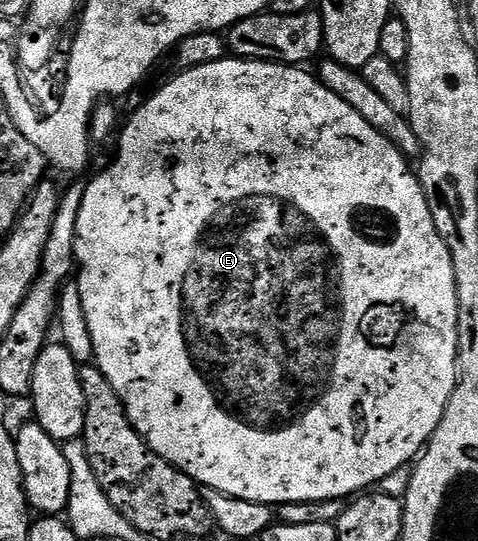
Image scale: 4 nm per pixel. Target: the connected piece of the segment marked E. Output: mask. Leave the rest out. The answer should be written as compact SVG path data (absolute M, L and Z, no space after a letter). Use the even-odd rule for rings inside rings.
M228 57L221 61L213 61L213 65L201 65L191 67L188 71L178 72L144 107L135 111L135 116L122 128L119 139L119 152L115 160L96 177L87 183L87 192L81 201L81 213L77 217L77 237L75 238L75 261L77 264L77 282L81 293L81 305L85 305L85 321L89 321L89 337L93 337L93 360L94 366L105 373L109 385L117 393L127 409L129 421L138 429L147 446L155 454L169 461L179 471L183 471L190 479L195 480L200 488L212 487L229 497L241 497L245 501L257 501L282 505L285 503L308 503L309 501L329 501L330 499L346 500L356 493L366 492L374 488L393 469L401 469L408 466L427 446L433 437L437 425L441 425L441 417L449 405L449 397L453 393L455 383L459 379L459 346L457 345L457 281L453 269L453 257L447 240L441 237L437 225L431 216L431 210L427 204L427 195L419 184L419 176L409 164L408 156L402 155L389 140L353 105L345 105L337 93L333 93L314 74L311 75L299 65L286 63L265 63L261 59L240 59ZM359 203L371 207L387 207L391 215L399 219L399 239L395 247L371 247L371 243L363 243L351 231L349 217L354 207Z

